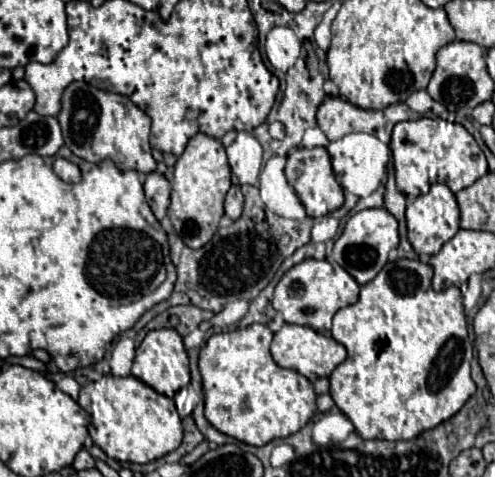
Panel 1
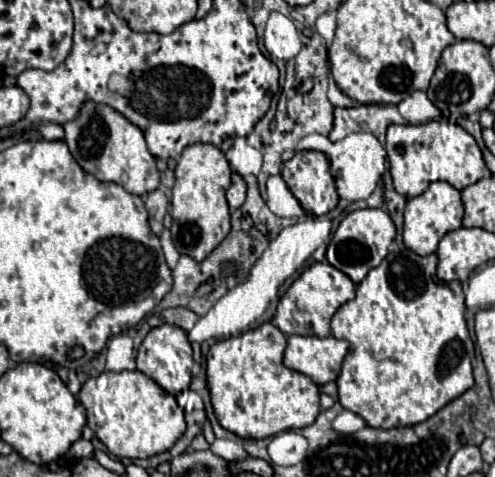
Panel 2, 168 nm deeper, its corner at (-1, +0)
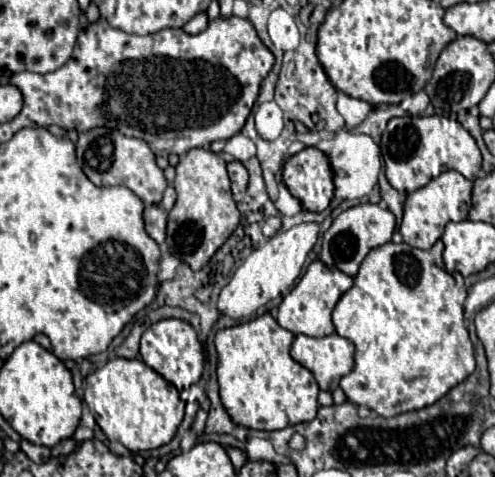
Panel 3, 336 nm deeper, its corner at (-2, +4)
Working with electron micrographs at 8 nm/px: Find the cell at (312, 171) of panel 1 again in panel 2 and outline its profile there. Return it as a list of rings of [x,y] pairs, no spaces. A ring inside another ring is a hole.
[[[296,152],[282,166],[282,178],[308,214],[324,216],[338,204],[338,192],[322,152]]]

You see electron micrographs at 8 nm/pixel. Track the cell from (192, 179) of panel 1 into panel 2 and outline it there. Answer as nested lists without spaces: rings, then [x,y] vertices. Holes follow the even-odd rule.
[[[212,144],[188,146],[176,166],[176,184],[172,188],[172,242],[184,256],[202,262],[230,232],[230,208],[226,202],[226,188],[230,186],[230,164],[220,148]]]

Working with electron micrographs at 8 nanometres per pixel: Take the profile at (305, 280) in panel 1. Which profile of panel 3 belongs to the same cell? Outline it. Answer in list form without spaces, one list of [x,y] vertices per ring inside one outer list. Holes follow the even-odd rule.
[[[315,260],[309,264],[307,272],[301,276],[297,286],[283,298],[279,304],[279,316],[277,322],[281,328],[293,332],[293,334],[305,334],[305,336],[329,336],[335,332],[331,322],[331,312],[339,298],[353,286],[353,278],[343,274],[335,266],[325,266],[323,262]]]

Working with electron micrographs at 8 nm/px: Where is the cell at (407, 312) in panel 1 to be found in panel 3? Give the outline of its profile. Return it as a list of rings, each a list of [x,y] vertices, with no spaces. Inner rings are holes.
[[[387,242],[363,260],[355,284],[347,290],[333,310],[335,332],[355,344],[355,368],[341,378],[341,390],[355,406],[367,406],[383,418],[421,410],[441,400],[451,388],[475,370],[475,352],[463,322],[463,302],[467,288],[461,274],[449,274],[441,260],[443,242],[429,250],[413,248],[405,242]]]

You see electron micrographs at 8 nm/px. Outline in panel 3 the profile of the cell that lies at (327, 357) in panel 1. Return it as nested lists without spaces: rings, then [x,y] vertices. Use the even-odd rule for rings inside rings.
[[[297,334],[291,346],[291,358],[311,370],[319,388],[327,392],[333,392],[339,380],[353,370],[353,352],[353,342],[339,334],[323,338]]]

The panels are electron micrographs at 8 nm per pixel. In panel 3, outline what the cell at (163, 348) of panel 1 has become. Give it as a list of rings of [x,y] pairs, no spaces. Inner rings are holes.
[[[169,318],[159,320],[147,328],[147,332],[141,338],[141,358],[143,362],[153,368],[157,374],[161,374],[169,384],[173,384],[177,390],[189,388],[191,384],[199,382],[203,374],[203,354],[201,344],[197,340],[197,332],[193,326],[185,320]]]

